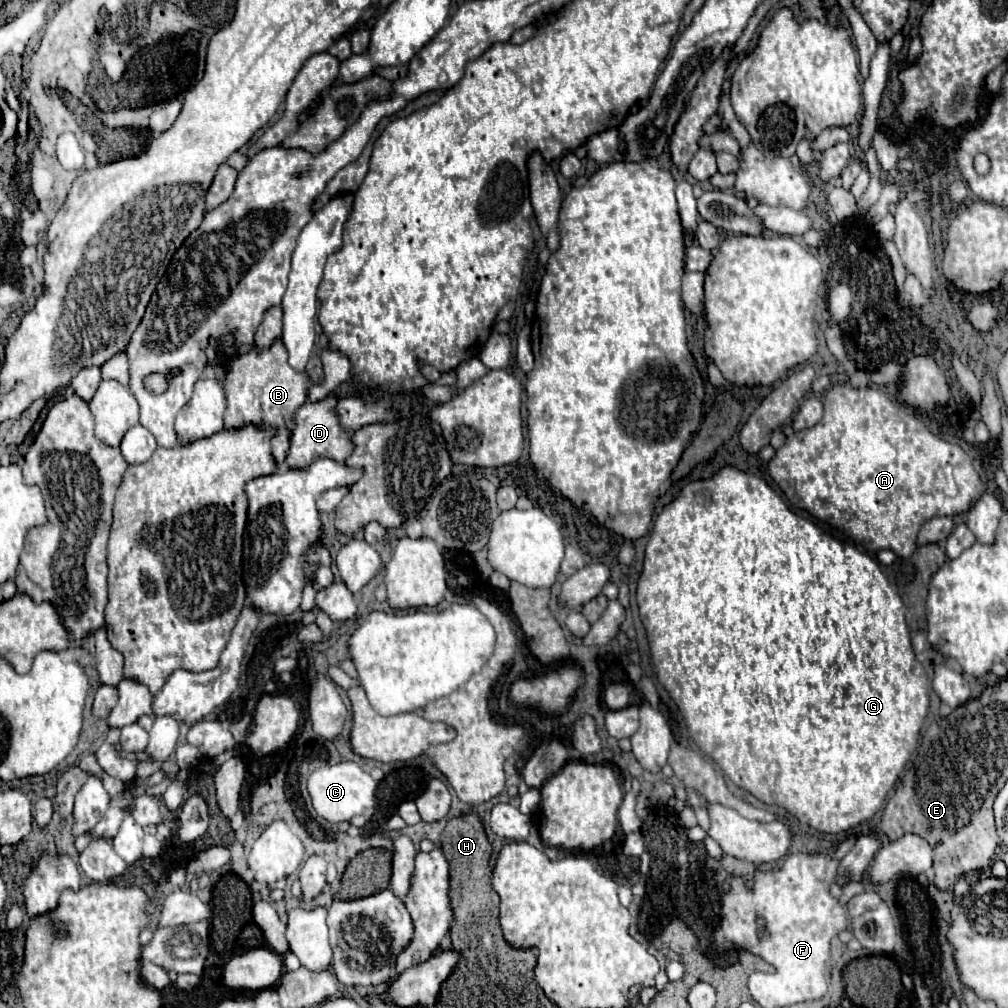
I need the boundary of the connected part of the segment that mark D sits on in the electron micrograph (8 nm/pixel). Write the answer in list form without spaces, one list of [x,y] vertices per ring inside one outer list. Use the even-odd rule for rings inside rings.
[[[328,394],[320,402],[306,402],[302,408],[298,408],[298,412],[294,414],[296,428],[290,436],[290,452],[286,456],[286,462],[290,464],[290,468],[306,468],[306,464],[310,464],[310,460],[314,460],[314,456],[330,456],[332,460],[344,462],[352,454],[352,450],[354,450],[352,432],[348,432],[340,424],[336,406],[338,406],[338,396]]]

